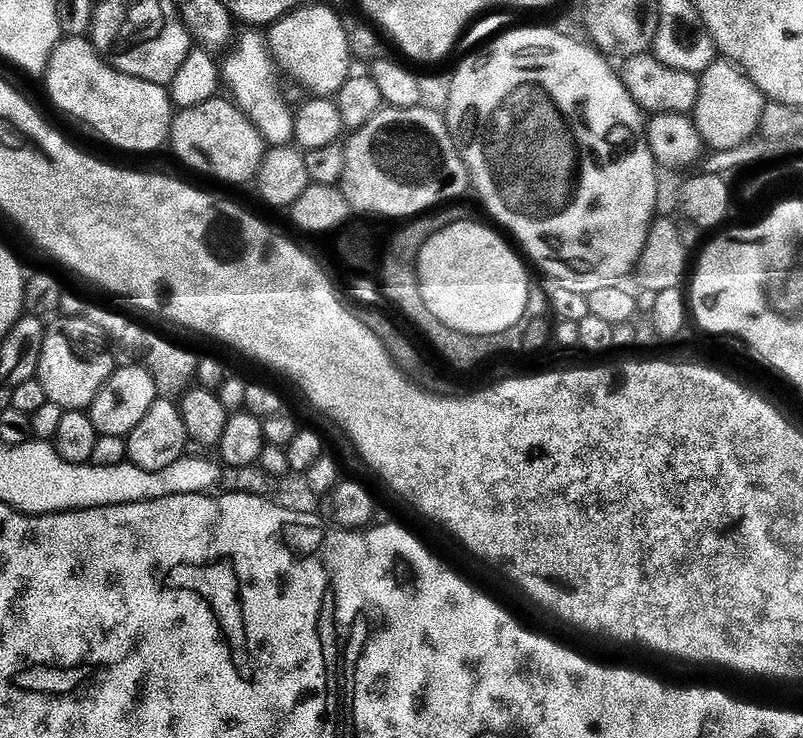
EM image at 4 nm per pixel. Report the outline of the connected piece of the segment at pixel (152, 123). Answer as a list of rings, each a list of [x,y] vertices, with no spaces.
[[[64,38],[56,45],[49,58],[46,71],[48,92],[52,95],[55,107],[62,112],[72,108],[69,115],[80,112],[80,122],[96,128],[96,132],[108,144],[121,148],[124,152],[156,152],[167,145],[170,140],[170,129],[174,119],[174,105],[167,87],[134,78],[130,74],[112,68],[91,43],[84,38]]]

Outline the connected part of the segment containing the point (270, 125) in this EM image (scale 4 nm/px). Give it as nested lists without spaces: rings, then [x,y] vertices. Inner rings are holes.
[[[250,28],[237,37],[231,50],[223,57],[220,66],[220,76],[223,85],[232,92],[231,99],[237,108],[247,114],[248,119],[265,143],[271,147],[287,147],[294,139],[295,113],[288,108],[284,101],[278,98],[276,84],[277,65],[272,58],[271,48],[267,37],[257,29]],[[260,32],[260,33],[258,33]]]

